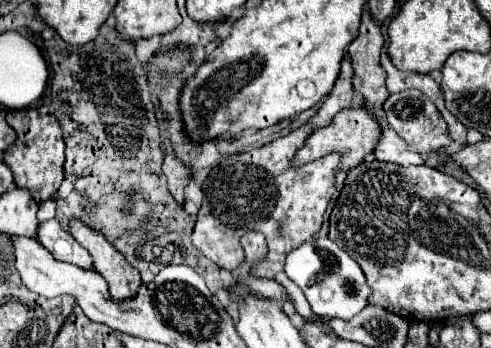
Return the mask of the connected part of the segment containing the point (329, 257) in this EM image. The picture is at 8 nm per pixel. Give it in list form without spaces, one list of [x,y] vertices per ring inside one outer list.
[[[315,237],[313,241],[299,245],[293,249],[285,263],[287,277],[301,287],[311,309],[323,317],[339,317],[353,319],[365,305],[369,297],[369,287],[365,283],[365,275],[357,261],[353,261],[335,241],[329,237]]]

